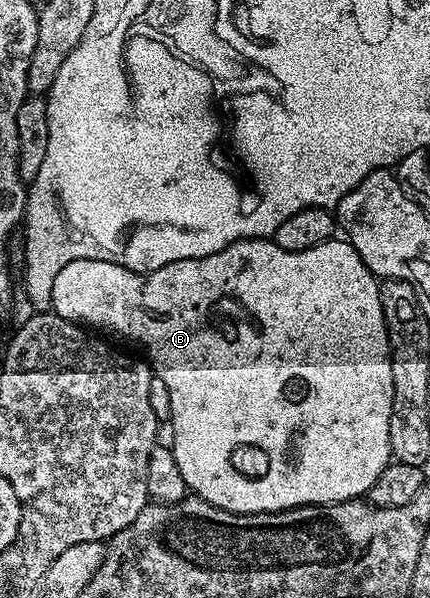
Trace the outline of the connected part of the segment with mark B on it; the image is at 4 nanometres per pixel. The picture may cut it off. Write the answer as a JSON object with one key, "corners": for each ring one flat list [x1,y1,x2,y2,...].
{"corners":[[271,238,236,240,215,254,171,262,159,270,147,273,132,272,106,260,72,260,55,277,51,308,59,318,74,322,84,321,90,329,100,330,102,333,114,332,115,335,138,344,145,351,144,359,153,369,154,377,161,380,171,394,171,447,173,457,179,462,179,474,183,474,186,489,201,500,211,502,211,506,231,510,235,514,263,514,282,512,308,504,334,504,355,500,368,493,375,478,379,478,379,474,383,474,383,470,391,462,393,451,389,423,393,383,389,357,389,327,385,324,383,314,381,284,378,277,365,265,363,258,359,258,352,244,344,238,324,240,319,246,311,246,298,252,283,250,283,246,279,246]]}

